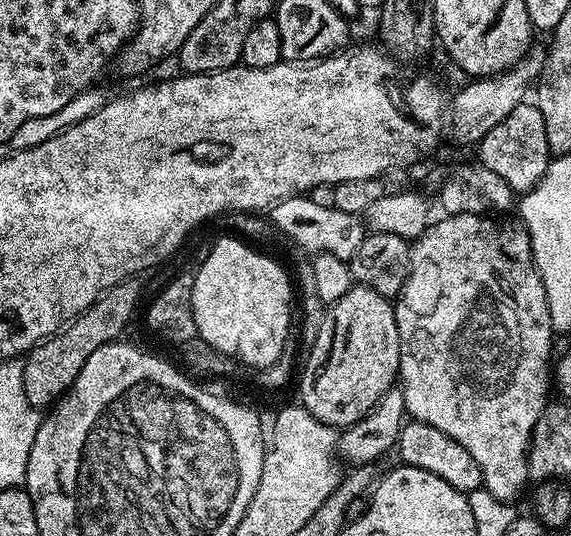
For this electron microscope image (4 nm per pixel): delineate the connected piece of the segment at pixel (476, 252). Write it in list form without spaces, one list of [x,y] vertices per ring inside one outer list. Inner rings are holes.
[[[457,214],[455,216],[440,216],[434,223],[428,225],[426,231],[414,241],[410,242],[411,254],[409,255],[409,275],[405,279],[405,287],[399,292],[397,300],[394,302],[395,318],[397,319],[397,331],[399,332],[399,375],[398,380],[401,382],[401,388],[405,395],[405,407],[407,408],[407,417],[420,421],[421,423],[429,423],[429,427],[437,427],[437,431],[445,431],[445,435],[449,435],[449,439],[457,439],[457,443],[461,443],[461,447],[465,447],[465,451],[469,451],[469,455],[473,455],[473,459],[477,459],[477,467],[481,467],[481,475],[483,476],[482,488],[489,491],[489,495],[493,495],[493,499],[501,499],[502,501],[511,503],[516,499],[515,496],[522,491],[526,485],[529,485],[527,475],[527,448],[531,446],[531,432],[537,423],[537,419],[541,415],[541,411],[548,405],[549,396],[547,397],[547,388],[550,390],[553,385],[553,353],[551,357],[551,337],[553,338],[553,330],[551,320],[549,319],[549,303],[545,303],[545,287],[539,278],[539,272],[535,270],[535,260],[531,254],[531,240],[526,229],[522,224],[511,221],[494,221],[496,219],[491,215],[475,214]]]

